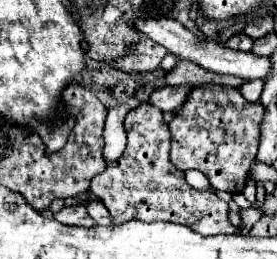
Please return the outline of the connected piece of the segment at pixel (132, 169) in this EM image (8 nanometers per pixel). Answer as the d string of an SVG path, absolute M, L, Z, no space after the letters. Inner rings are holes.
M144 103L128 111L124 127L128 133L128 145L124 155L108 163L106 171L94 177L90 187L90 191L112 213L112 223L124 223L130 219L172 221L186 225L200 235L236 233L236 227L228 221L228 203L218 199L214 191L192 189L186 183L184 173L176 171L170 163L170 131L158 107Z

